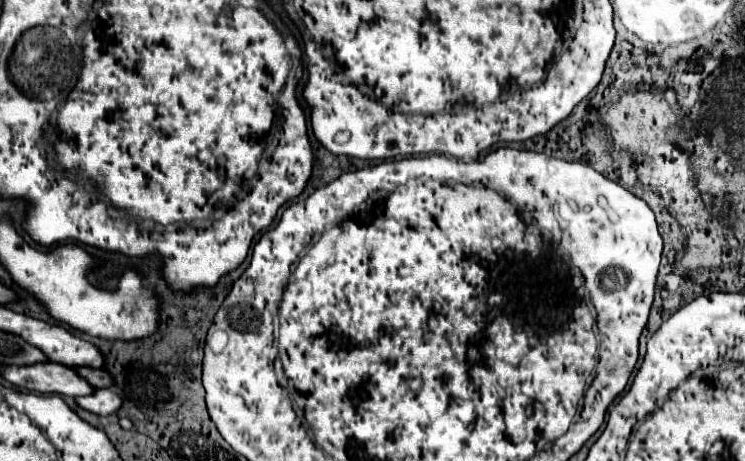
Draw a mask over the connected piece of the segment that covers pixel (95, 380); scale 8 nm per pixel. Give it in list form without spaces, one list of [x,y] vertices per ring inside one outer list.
[[[73,367],[77,371],[77,375],[83,375],[83,379],[87,383],[91,383],[93,387],[109,387],[111,385],[111,377],[107,377],[107,371],[103,369],[93,369],[93,367]]]

